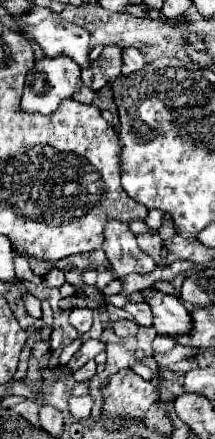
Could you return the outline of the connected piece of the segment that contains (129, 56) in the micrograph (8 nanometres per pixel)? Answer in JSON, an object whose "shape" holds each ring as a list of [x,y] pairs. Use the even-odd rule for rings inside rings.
{"shape":[[[134,47],[124,51],[124,67],[122,67],[122,75],[130,75],[134,71],[140,71],[146,65],[146,55],[142,51],[136,51]]]}

